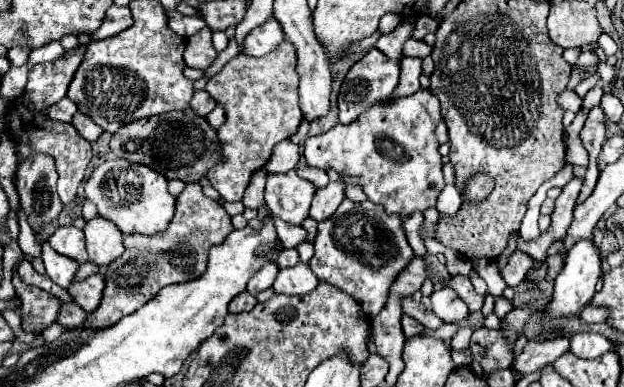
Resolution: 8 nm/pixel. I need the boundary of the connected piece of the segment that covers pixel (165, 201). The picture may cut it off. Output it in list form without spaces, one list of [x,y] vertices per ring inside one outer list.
[[[112,158],[100,164],[86,182],[86,198],[98,206],[98,214],[112,220],[122,234],[156,234],[162,232],[174,216],[174,196],[168,192],[168,180],[144,166]]]

